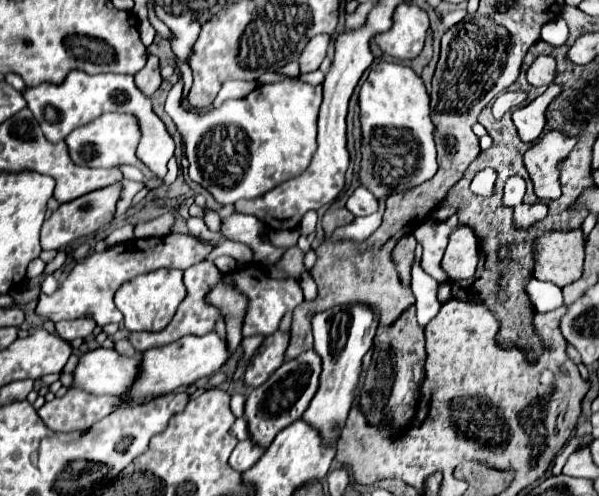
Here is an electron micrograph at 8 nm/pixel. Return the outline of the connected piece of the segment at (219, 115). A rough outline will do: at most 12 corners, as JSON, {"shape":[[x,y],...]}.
{"shape":[[299,77],[221,107],[165,101],[191,181],[217,203],[301,175],[321,85]]}

